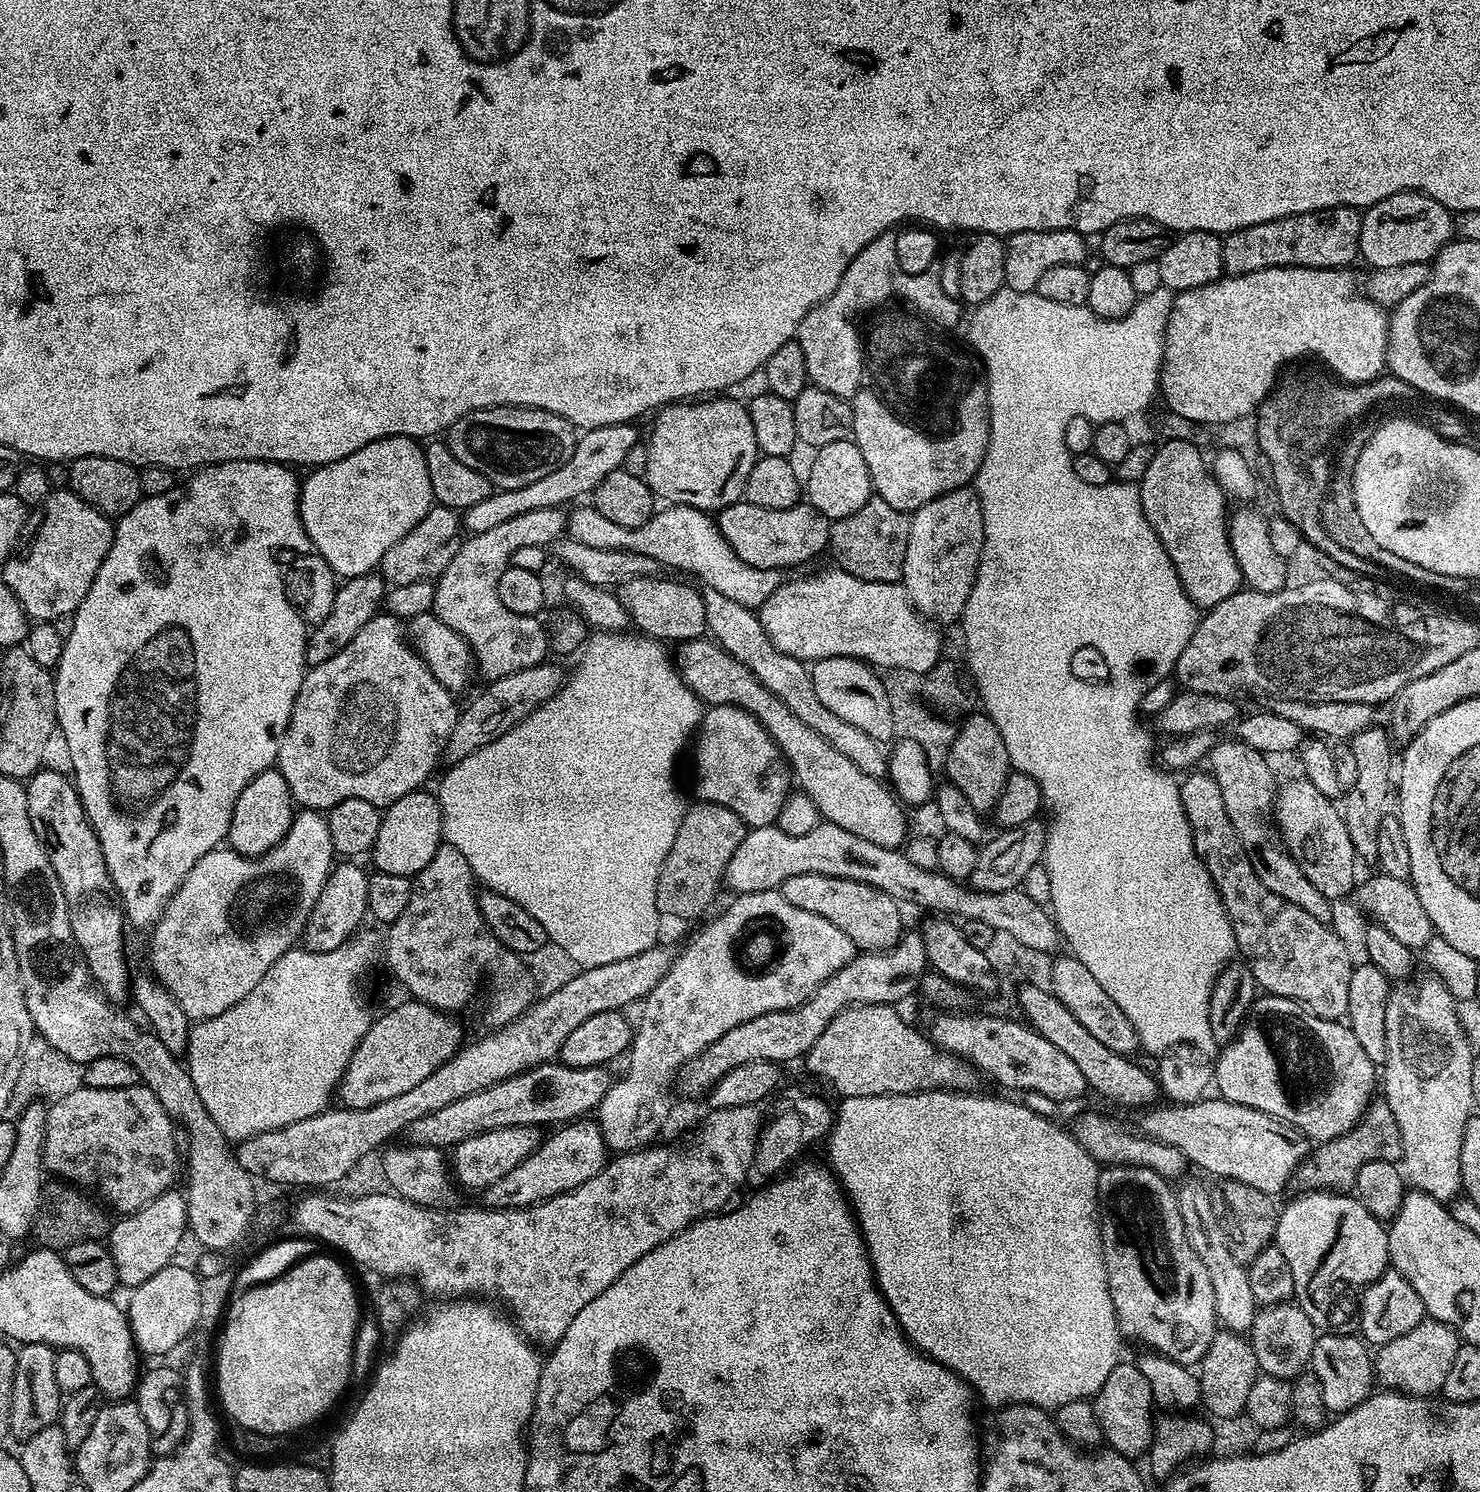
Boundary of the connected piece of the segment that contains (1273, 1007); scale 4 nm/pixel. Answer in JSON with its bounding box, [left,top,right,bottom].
[1214,995,1378,1142]

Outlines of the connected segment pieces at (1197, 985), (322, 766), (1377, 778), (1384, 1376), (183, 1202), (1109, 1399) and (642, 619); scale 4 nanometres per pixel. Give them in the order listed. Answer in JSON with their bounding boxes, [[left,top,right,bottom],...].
[[962,286,1237,1054],[275,614,458,810],[1342,726,1394,861],[1374,1318,1462,1398],[106,1190,188,1290],[1092,1362,1154,1458],[618,574,706,642]]

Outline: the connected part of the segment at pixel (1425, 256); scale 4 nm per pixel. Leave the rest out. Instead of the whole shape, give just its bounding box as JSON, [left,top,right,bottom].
[1360,192,1454,269]

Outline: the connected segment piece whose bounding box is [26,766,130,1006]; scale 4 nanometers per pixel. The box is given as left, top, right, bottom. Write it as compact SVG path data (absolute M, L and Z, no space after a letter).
M41 767L26 781L30 826L34 826L34 834L38 834L38 842L42 842L46 858L50 858L50 866L54 866L54 874L58 874L70 914L70 934L74 934L74 942L92 975L92 982L113 1006L120 1006L130 996L128 956L124 953L126 918L118 907L102 848L73 781L48 767Z

